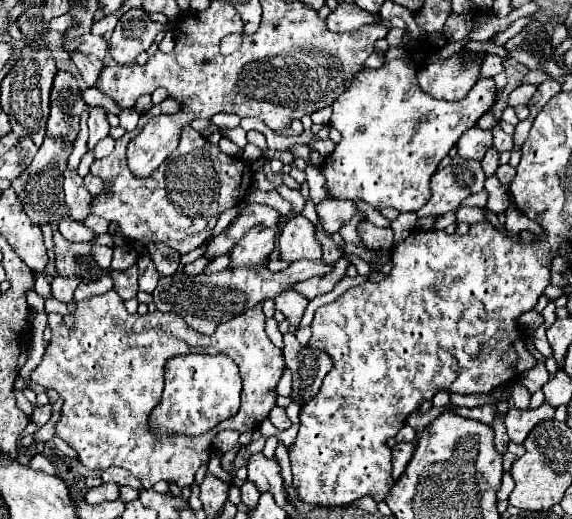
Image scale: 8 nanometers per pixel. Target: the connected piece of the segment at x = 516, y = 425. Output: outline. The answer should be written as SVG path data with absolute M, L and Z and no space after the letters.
M541 405L539 409L533 409L533 411L519 411L519 409L511 409L507 419L505 419L505 425L507 425L507 435L511 437L511 441L515 443L523 443L527 439L527 435L543 421L547 419L553 419L555 417L555 407L553 405Z

